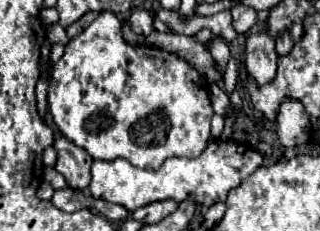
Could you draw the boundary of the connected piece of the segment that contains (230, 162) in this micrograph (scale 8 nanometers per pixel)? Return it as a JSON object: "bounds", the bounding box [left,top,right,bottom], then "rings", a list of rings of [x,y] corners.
{"bounds":[88,139,262,213],"rings":[[[214,139],[208,143],[204,153],[196,159],[166,159],[158,171],[154,169],[138,169],[126,159],[114,161],[94,161],[92,163],[92,181],[88,191],[94,199],[104,199],[108,203],[118,203],[126,207],[130,213],[138,207],[144,207],[154,201],[174,199],[184,201],[188,193],[194,193],[200,205],[214,205],[218,201],[226,201],[230,189],[238,187],[242,179],[254,173],[262,165],[262,155],[246,143],[234,141],[220,141]]]}

